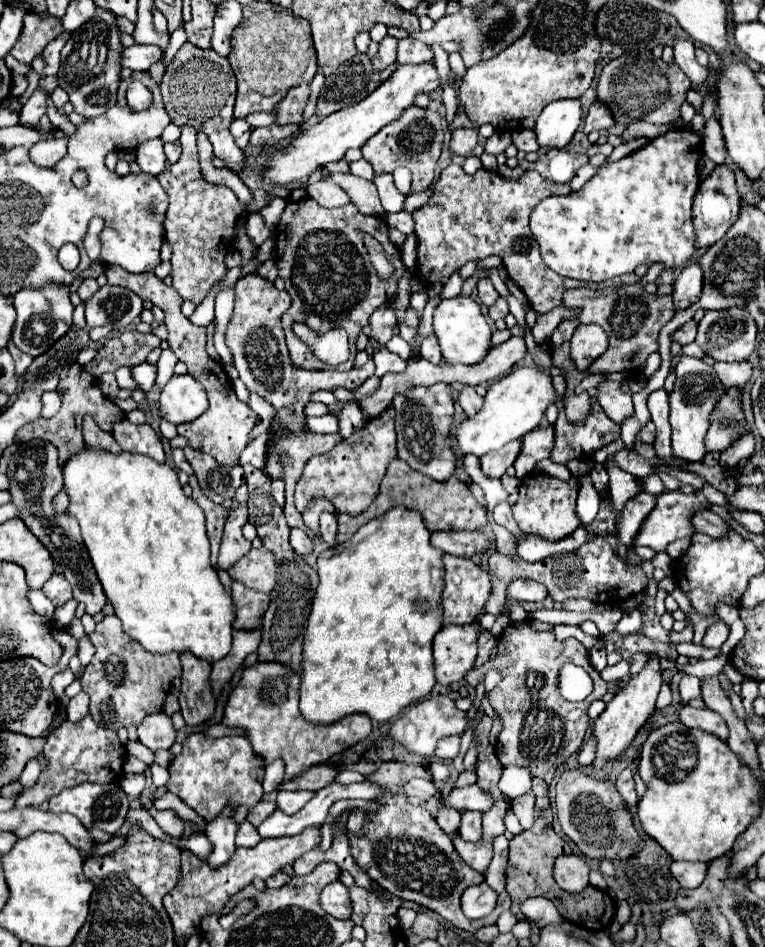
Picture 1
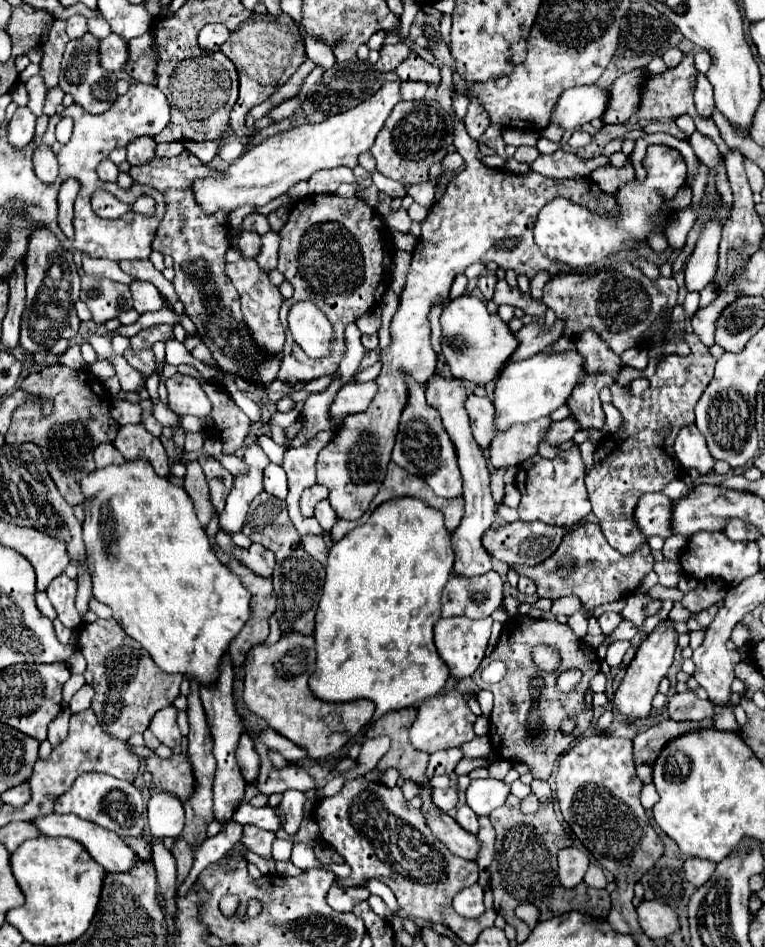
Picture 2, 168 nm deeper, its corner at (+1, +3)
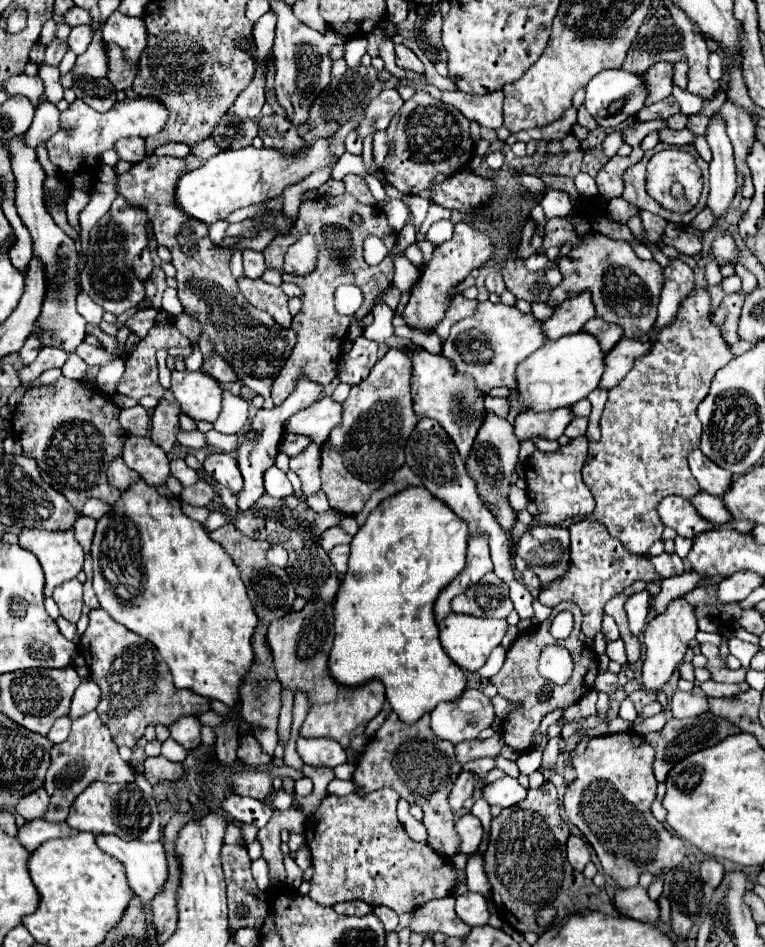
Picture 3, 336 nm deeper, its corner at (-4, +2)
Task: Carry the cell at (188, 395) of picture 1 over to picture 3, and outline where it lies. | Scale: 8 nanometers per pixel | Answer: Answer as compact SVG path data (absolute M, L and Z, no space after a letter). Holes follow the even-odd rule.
M172 370L172 392L182 408L182 412L190 418L214 422L220 414L222 388L218 382L204 372L188 372L188 370Z

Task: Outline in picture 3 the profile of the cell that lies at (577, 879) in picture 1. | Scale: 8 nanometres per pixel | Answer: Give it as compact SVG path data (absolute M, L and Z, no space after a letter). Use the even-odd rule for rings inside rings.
M578 836L568 838L568 862L578 872L584 872L586 864L590 862L590 846L584 838Z

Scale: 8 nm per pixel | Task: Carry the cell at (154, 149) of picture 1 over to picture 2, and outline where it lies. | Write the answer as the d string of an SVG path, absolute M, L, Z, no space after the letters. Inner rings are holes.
M135 137L127 145L127 161L131 165L143 165L155 157L155 141L151 137Z

